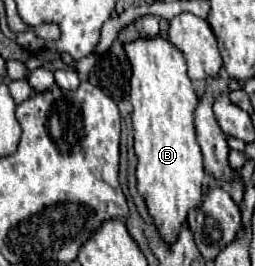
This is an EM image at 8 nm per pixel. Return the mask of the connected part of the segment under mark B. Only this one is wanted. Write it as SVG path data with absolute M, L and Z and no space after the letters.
M135 40L125 44L125 52L133 66L131 104L137 156L137 190L143 196L147 212L157 230L161 230L165 238L173 238L173 234L187 224L189 212L199 206L203 196L203 154L195 140L193 128L193 112L199 98L187 76L183 54L169 40Z

